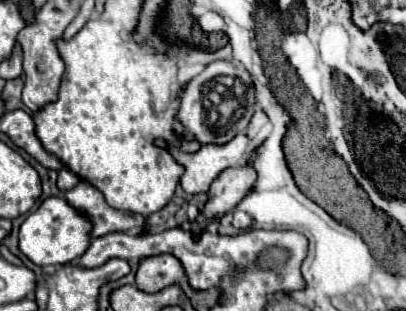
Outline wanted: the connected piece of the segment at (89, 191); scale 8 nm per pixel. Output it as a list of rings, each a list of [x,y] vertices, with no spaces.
[[[84,181],[78,183],[74,189],[66,191],[64,199],[68,199],[68,203],[76,207],[76,211],[84,211],[84,215],[92,219],[92,239],[108,235],[112,231],[130,231],[142,227],[146,221],[142,215],[108,207],[104,195]]]

